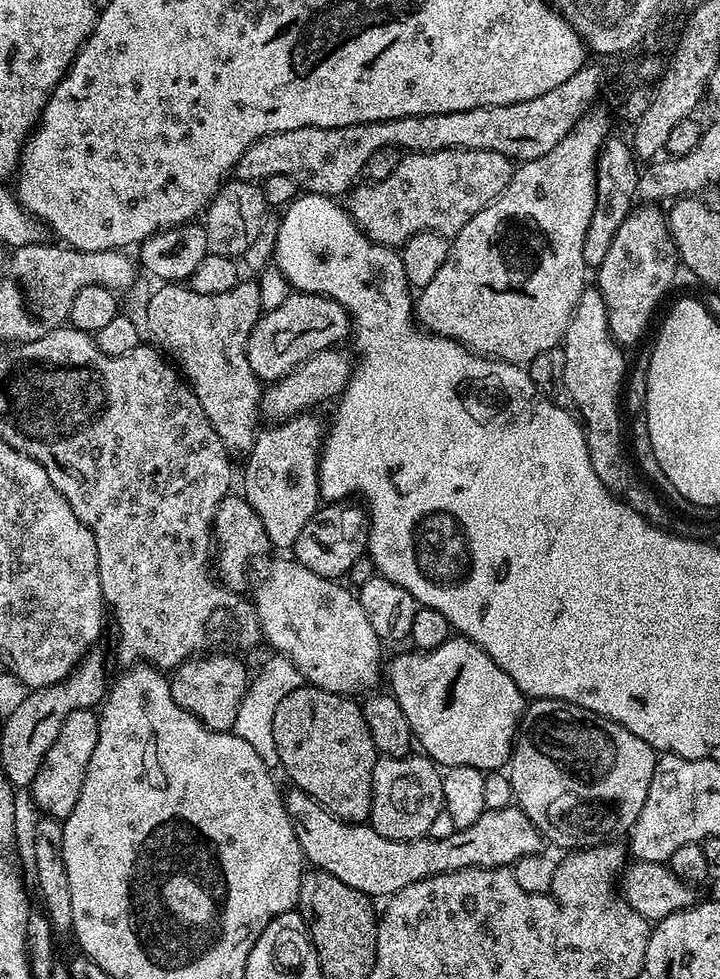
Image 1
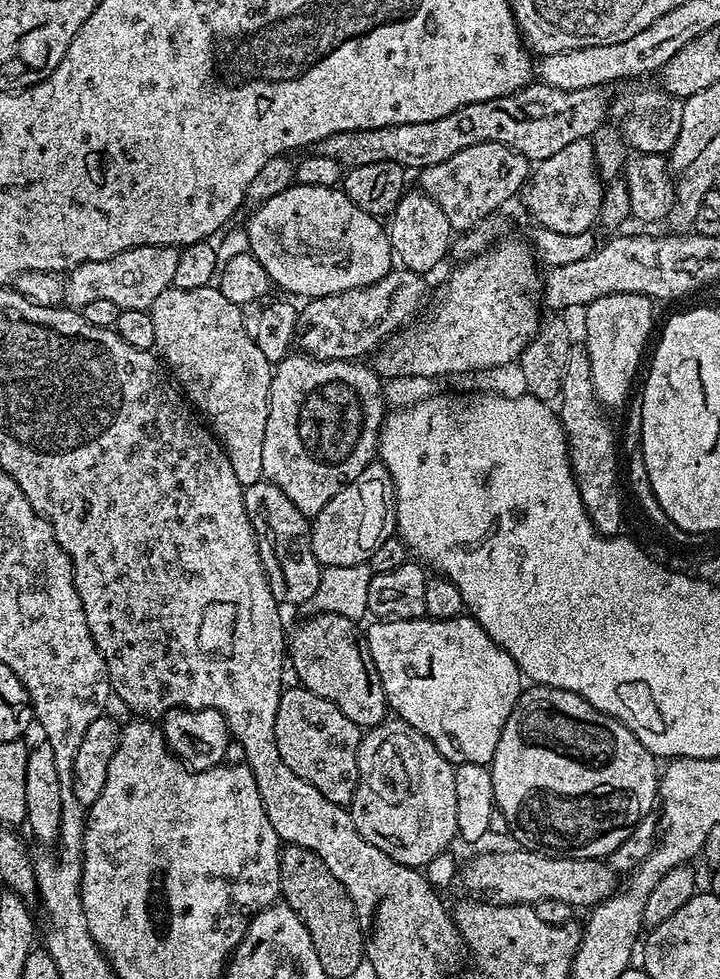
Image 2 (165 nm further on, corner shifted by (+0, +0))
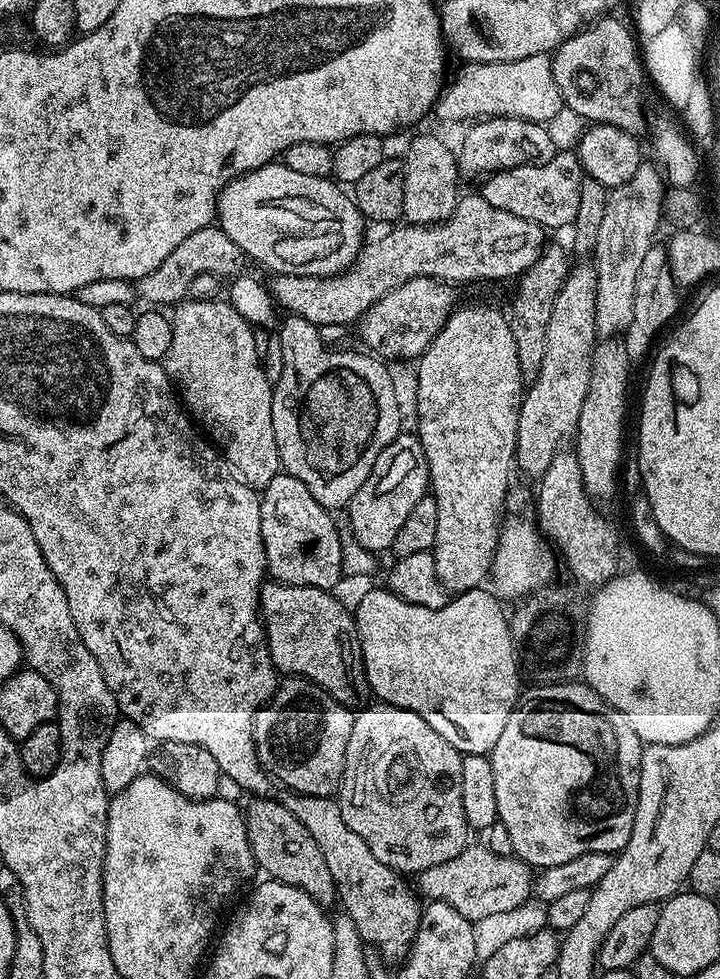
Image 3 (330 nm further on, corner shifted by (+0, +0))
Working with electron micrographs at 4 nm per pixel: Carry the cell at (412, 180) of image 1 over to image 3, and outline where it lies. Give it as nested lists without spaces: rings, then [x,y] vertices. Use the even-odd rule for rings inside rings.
[[[489,116],[475,121],[464,136],[456,152],[456,167],[461,177],[480,176],[487,178],[493,172],[505,172],[523,164],[545,164],[558,151],[556,140],[547,132],[543,123],[523,120],[513,116]]]

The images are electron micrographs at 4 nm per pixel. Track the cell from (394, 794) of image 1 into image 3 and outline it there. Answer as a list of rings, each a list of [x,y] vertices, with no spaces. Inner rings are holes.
[[[376,702],[371,706],[359,709],[355,713],[355,718],[354,730],[350,730],[350,742],[346,742],[346,766],[338,793],[338,803],[346,826],[350,826],[350,830],[354,830],[354,834],[358,834],[358,838],[362,838],[362,842],[366,842],[366,846],[370,846],[370,854],[374,854],[374,858],[378,858],[378,862],[390,866],[395,872],[419,874],[430,866],[450,862],[450,858],[457,856],[462,849],[469,847],[470,844],[470,840],[468,840],[470,829],[466,822],[466,810],[462,810],[462,762],[464,756],[457,748],[450,746],[450,742],[446,742],[446,738],[442,738],[442,734],[438,734],[438,730],[431,728],[430,722],[426,722],[426,718],[414,714],[414,710]]]

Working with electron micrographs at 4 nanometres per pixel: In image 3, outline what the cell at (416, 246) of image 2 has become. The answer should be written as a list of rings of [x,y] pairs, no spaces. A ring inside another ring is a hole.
[[[416,136],[408,148],[408,153],[402,156],[402,163],[406,182],[406,187],[402,190],[403,219],[409,224],[440,224],[452,217],[456,201],[462,195],[462,189],[459,188],[462,180],[460,170],[456,167],[456,152],[448,149],[447,142],[436,136]]]

